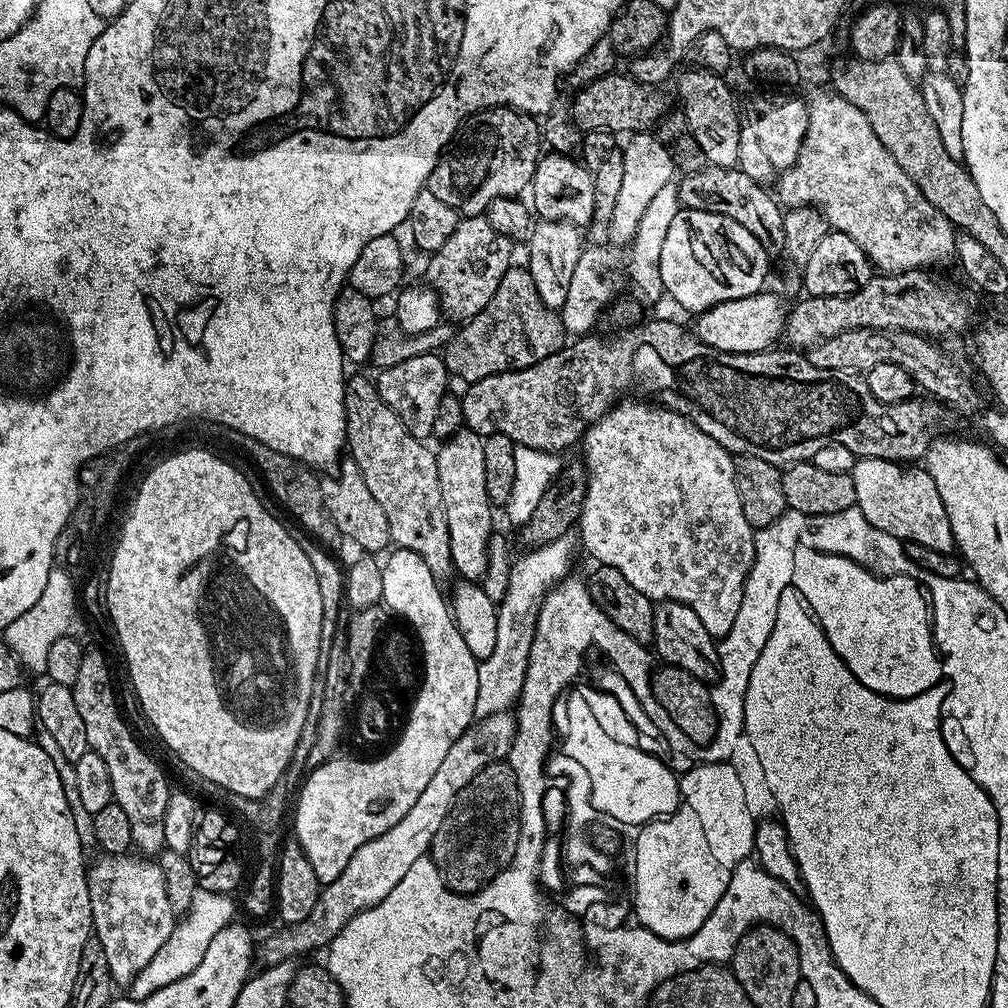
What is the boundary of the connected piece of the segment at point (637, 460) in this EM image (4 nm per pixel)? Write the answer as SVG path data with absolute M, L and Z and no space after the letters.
M624 398L613 404L601 420L595 420L590 425L582 437L583 444L582 459L584 467L588 469L588 489L584 495L582 514L578 521L583 551L585 548L600 564L614 566L614 570L619 570L637 590L642 590L642 594L649 596L653 602L673 600L690 606L690 610L694 610L694 614L702 618L702 626L706 626L709 634L714 638L723 638L730 630L730 626L734 626L734 618L738 618L744 583L756 557L756 537L752 524L746 522L746 514L742 510L742 498L736 485L736 461L733 453L728 452L718 442L714 442L710 434L698 430L698 426L694 426L694 422L690 422L682 414L671 412L670 409L655 402L641 402L636 398Z

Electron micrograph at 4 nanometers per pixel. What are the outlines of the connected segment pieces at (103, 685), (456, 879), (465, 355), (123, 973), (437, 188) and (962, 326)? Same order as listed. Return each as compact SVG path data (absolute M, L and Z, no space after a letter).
M85 651L82 666L78 669L78 678L72 683L71 689L74 703L82 713L82 722L86 726L88 747L98 754L98 758L102 758L102 762L106 762L106 770L110 770L112 799L130 817L132 847L145 857L155 857L165 849L166 833L162 830L162 822L166 818L170 785L163 770L132 737L132 732L116 705L116 692L112 689L112 672L108 669L107 658L100 652Z
M507 762L487 764L470 782L456 795L450 806L450 814L442 821L437 834L434 835L430 855L446 886L454 892L471 894L485 888L494 877L508 866L510 861L517 859L522 831L522 791L520 780L516 777L517 769Z
M513 266L506 274L502 274L502 282L498 282L498 290L494 290L494 298L486 302L486 306L474 318L463 321L453 331L452 341L442 349L444 365L449 373L463 382L473 384L482 378L490 378L494 374L522 370L526 366L534 366L534 362L542 362L542 358L550 358L559 348L565 347L566 333L564 322L553 309L547 308L534 286L534 278L527 267Z
M104 854L99 858L87 869L94 939L102 942L113 981L128 986L146 962L162 950L162 942L170 938L178 920L166 899L166 878L162 878L159 863L136 854Z
M483 108L480 112L467 117L461 124L459 132L452 137L443 156L430 174L426 191L434 194L446 206L450 206L461 217L479 216L487 213L490 202L507 196L516 198L520 191L532 183L536 162L542 155L542 128L537 117L520 112L517 108Z
M924 270L915 272L894 272L891 274L873 275L866 286L849 296L810 296L805 295L796 305L791 305L786 316L786 327L782 333L783 339L789 340L791 347L796 350L807 350L826 338L834 338L846 330L859 328L889 328L903 332L919 332L921 336L941 338L947 332L964 332L972 320L972 304L960 292L947 292L936 280L928 277Z

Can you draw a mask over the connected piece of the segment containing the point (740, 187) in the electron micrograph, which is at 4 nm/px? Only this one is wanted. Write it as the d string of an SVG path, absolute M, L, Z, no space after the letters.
M705 166L697 172L687 173L681 180L684 181L679 181L678 187L680 189L680 203L683 207L694 210L705 208L708 212L722 214L726 218L734 218L734 222L738 222L738 226L746 226L746 230L750 230L750 234L754 234L754 238L758 238L758 242L762 242L762 246L767 250L769 257L776 258L776 255L779 257L783 253L785 209L781 207L777 197L765 185L754 182L754 178L742 174L737 167L713 168Z

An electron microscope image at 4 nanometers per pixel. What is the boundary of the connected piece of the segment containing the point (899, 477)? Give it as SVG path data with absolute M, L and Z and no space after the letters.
M870 458L857 459L851 473L854 478L856 507L866 514L870 526L894 534L894 538L910 544L930 546L930 550L950 552L956 548L956 539L950 530L950 518L946 518L946 506L934 478L923 467L909 466L904 462Z

